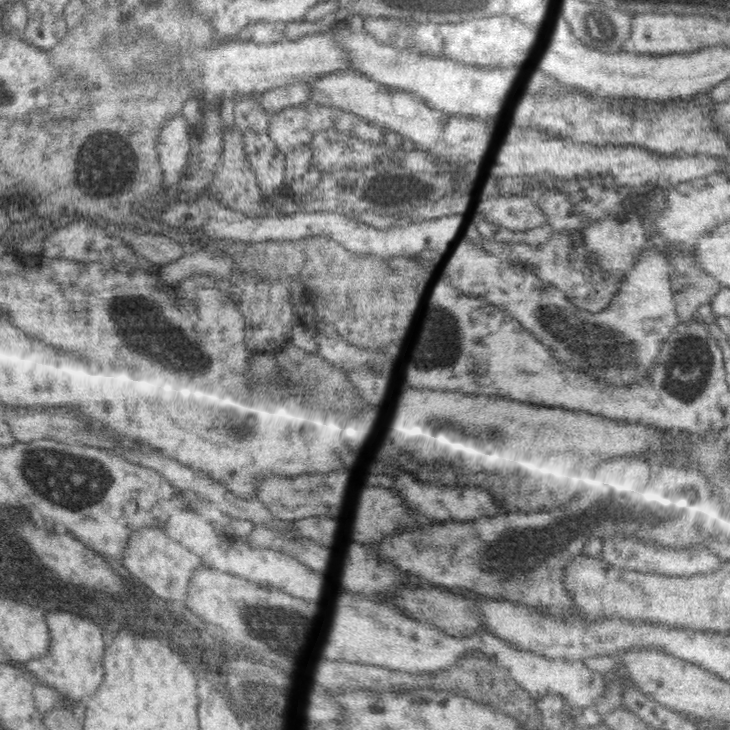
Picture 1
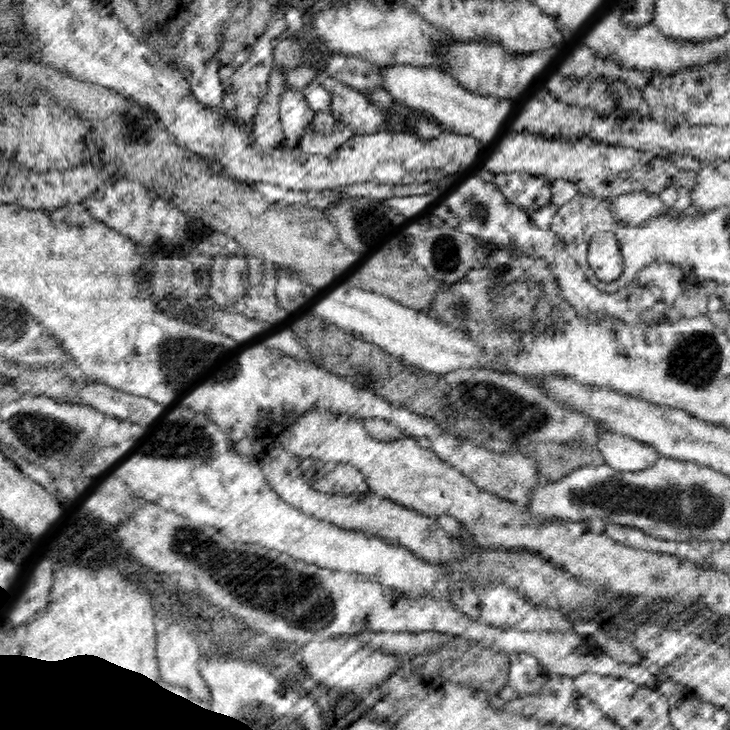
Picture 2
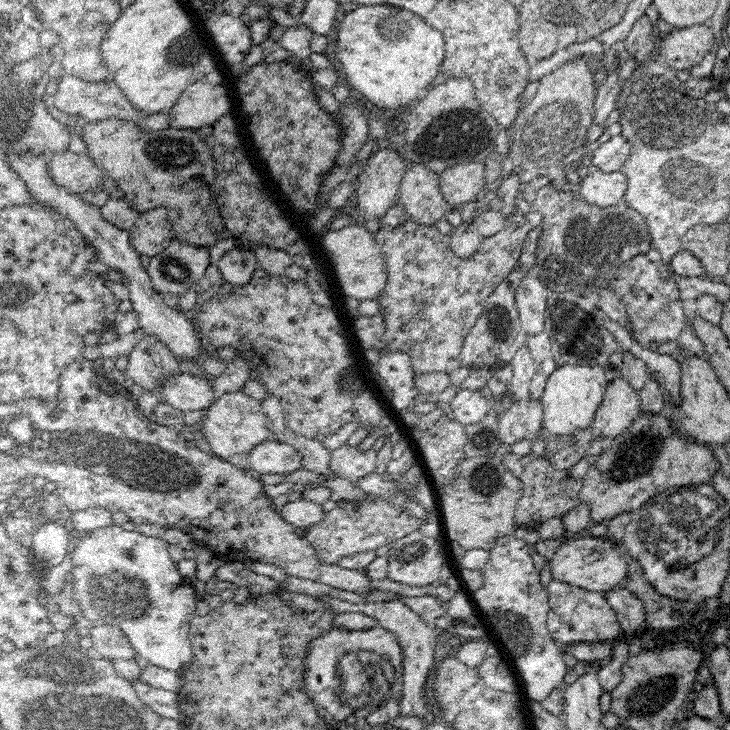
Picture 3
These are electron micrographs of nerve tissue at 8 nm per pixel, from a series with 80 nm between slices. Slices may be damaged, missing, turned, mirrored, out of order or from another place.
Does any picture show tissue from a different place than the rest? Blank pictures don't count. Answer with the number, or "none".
3

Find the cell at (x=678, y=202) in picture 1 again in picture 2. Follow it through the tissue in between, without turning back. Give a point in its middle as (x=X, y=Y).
(x=723, y=182)

